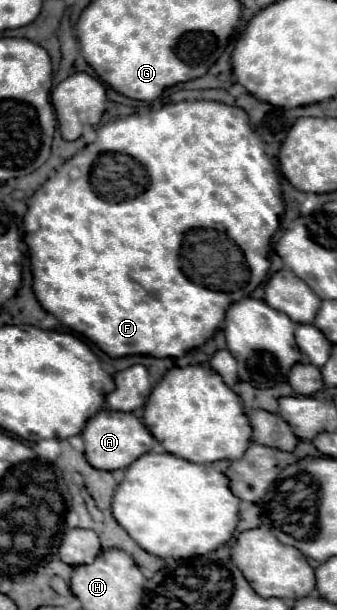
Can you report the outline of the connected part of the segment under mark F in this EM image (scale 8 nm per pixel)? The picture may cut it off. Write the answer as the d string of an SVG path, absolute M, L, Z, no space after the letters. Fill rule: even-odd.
M181 101L181 103L173 103L173 105L165 105L165 107L163 107L163 109L157 109L157 111L151 111L151 113L147 113L147 115L129 115L129 117L123 117L123 119L117 119L117 121L111 121L111 123L107 123L107 125L103 125L103 127L101 127L101 129L97 129L97 139L101 139L101 141L97 141L97 143L91 143L91 145L87 145L87 147L85 147L85 149L83 149L83 151L81 151L81 153L77 153L77 155L75 155L75 157L73 157L73 159L71 159L71 161L67 161L67 163L65 163L65 165L63 165L63 167L61 167L61 169L59 169L59 171L57 171L57 173L55 173L55 175L53 175L53 177L49 177L49 179L47 179L47 181L45 181L45 183L43 183L43 185L41 185L41 187L39 187L39 189L37 189L37 191L35 191L35 195L33 195L33 197L31 197L31 199L29 199L29 209L27 209L27 213L25 213L25 221L23 221L23 225L25 225L25 243L27 243L27 248L28 248L28 253L31 253L31 267L32 267L32 274L33 274L33 291L35 291L35 297L37 297L37 299L39 299L39 303L41 303L41 307L43 307L43 309L45 309L45 311L49 311L49 313L51 313L51 315L55 315L55 317L57 317L57 319L59 319L59 322L60 322L60 323L61 323L61 324L62 324L62 325L63 325L63 326L64 326L64 327L65 327L65 328L67 328L67 329L69 329L69 330L70 330L70 331L71 331L71 332L73 332L73 333L79 333L79 335L85 335L85 337L87 337L87 339L91 339L91 342L92 342L92 343L94 343L94 344L96 344L96 345L97 345L97 346L98 346L98 347L101 347L101 349L103 349L103 351L105 351L105 353L107 353L107 355L111 355L111 357L123 357L123 355L151 355L151 357L183 357L183 355L185 355L185 353L187 353L187 351L191 351L191 349L195 349L195 347L199 347L199 345L203 345L203 343L205 343L205 341L207 341L207 339L209 339L209 337L211 337L211 335L213 335L213 333L215 333L215 331L217 331L217 327L219 327L219 325L221 325L221 321L223 321L223 317L225 317L225 311L226 311L226 310L227 310L227 309L228 309L228 307L229 307L229 306L230 306L230 304L232 304L232 303L234 303L234 302L236 302L236 301L239 301L239 300L240 300L240 299L241 299L241 298L243 298L243 296L244 296L244 293L245 293L245 295L247 295L247 296L248 296L248 295L250 295L250 294L251 294L251 293L252 293L252 292L253 292L253 291L254 291L254 290L255 290L255 289L256 289L256 288L257 288L257 287L258 287L258 286L259 286L259 285L260 285L260 284L261 284L261 283L263 283L263 282L265 282L265 281L266 281L266 280L267 280L267 276L268 276L268 272L269 272L269 268L270 268L270 261L269 261L269 249L271 249L271 247L269 247L269 243L271 243L271 237L273 237L273 233L275 233L275 231L277 231L277 227L279 227L279 215L281 215L281 213L283 213L283 199L281 199L281 201L279 201L279 179L277 179L277 171L275 171L275 165L273 165L273 161L271 161L271 159L269 159L269 157L267 157L267 155L265 155L265 149L263 149L263 141L261 141L261 139L259 139L259 137L257 137L257 135L255 135L255 133L253 133L253 131L251 131L251 127L249 127L249 121L247 121L247 113L245 113L245 111L243 111L243 109L241 109L241 107L231 107L231 105L225 105L225 103L217 103L217 101ZM191 227L205 227L205 229L225 229L225 233L229 233L229 237L233 237L233 241L237 241L237 245L239 245L239 247L241 247L241 251L243 251L243 254L244 254L244 257L245 257L245 259L246 259L246 263L247 263L247 265L248 265L248 267L249 267L249 269L250 269L250 278L249 278L249 281L248 281L248 282L247 282L247 284L246 284L246 285L245 285L245 287L244 287L244 293L243 293L243 292L242 292L242 291L241 291L241 290L238 290L238 291L235 291L235 292L230 292L230 293L227 293L227 292L222 292L222 291L215 291L215 290L213 290L213 289L212 289L212 290L210 290L210 289L207 289L207 287L199 287L199 285L195 285L195 283L191 283L191 281L189 281L189 279L187 279L187 277L185 277L185 275L183 275L183 272L182 272L182 270L181 270L181 269L180 269L180 267L179 267L179 252L180 252L180 249L181 249L181 245L182 245L182 241L183 241L183 233L185 233L185 231L187 231L187 229L191 229Z

